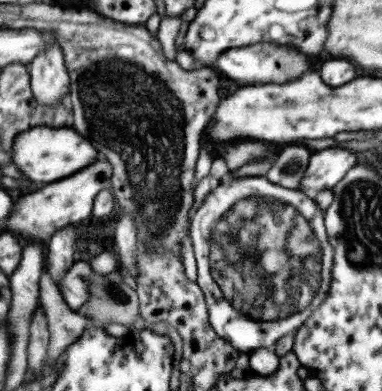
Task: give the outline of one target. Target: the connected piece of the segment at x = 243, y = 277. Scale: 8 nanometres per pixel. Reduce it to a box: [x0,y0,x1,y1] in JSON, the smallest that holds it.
[188,176,332,354]

